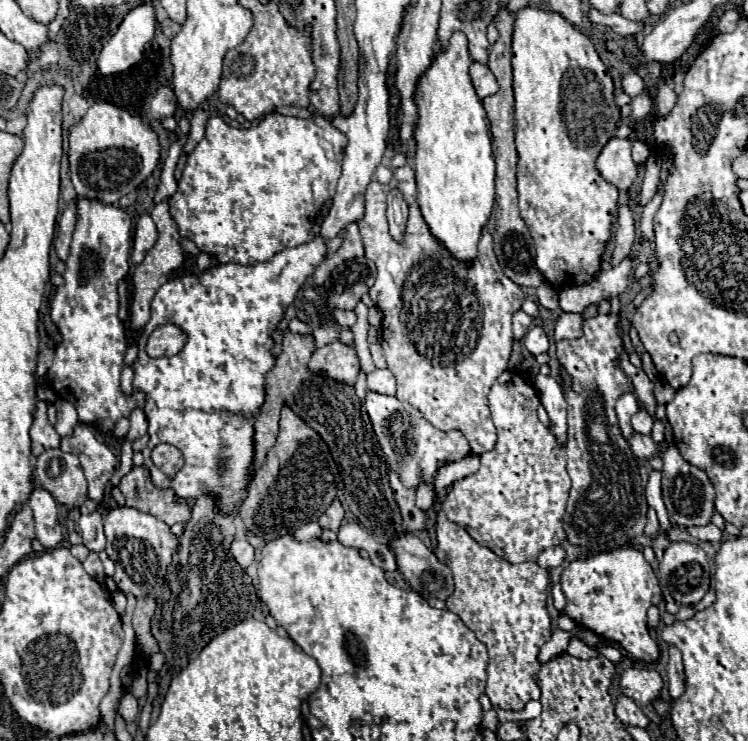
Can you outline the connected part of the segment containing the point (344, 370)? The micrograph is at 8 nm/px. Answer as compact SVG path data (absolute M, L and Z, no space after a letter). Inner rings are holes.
M336 340L316 348L310 360L310 370L344 384L356 384L356 376L360 374L360 358L352 346Z

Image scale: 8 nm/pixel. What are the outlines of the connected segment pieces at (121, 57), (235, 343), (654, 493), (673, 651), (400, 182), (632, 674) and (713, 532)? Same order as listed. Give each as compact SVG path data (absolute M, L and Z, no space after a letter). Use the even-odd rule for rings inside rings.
M140 4L126 14L118 32L108 40L98 56L98 70L102 76L114 76L128 72L128 68L136 66L148 42L154 36L156 16L150 4Z
M316 236L308 244L286 248L274 254L274 258L264 264L252 264L252 266L216 264L202 274L186 274L168 280L156 292L152 300L152 316L144 326L142 334L138 336L136 342L138 356L132 364L134 390L146 394L144 412L148 418L150 442L142 450L142 456L144 466L150 470L152 484L156 488L160 490L170 488L180 500L196 500L196 496L212 492L212 496L220 500L220 512L224 512L224 516L228 516L228 512L236 514L240 510L240 504L248 492L248 484L252 478L254 422L256 416L260 416L260 408L264 404L266 374L272 370L274 364L272 332L282 320L286 308L294 304L298 290L304 286L306 278L316 270L316 266L324 260L324 256L326 256L326 242L320 236ZM162 324L178 326L188 336L188 340L176 356L150 358L144 352L148 334ZM160 442L176 446L184 456L184 466L176 472L174 478L166 476L150 460L152 448Z
M650 470L650 480L646 484L646 500L656 510L658 520L660 520L660 530L662 530L662 534L666 534L668 528L670 528L670 520L668 520L668 514L666 514L666 508L664 508L664 502L662 502L660 480L662 480L662 472Z
M672 644L670 646L670 660L668 660L668 684L670 696L678 698L684 692L684 666L682 666L682 652Z
M402 166L394 170L394 176L388 184L380 184L372 180L366 190L366 212L358 222L366 258L374 260L378 266L376 282L370 288L370 298L382 310L382 348L388 360L388 368L396 376L396 396L398 400L406 400L416 406L430 424L440 430L460 430L476 456L488 452L496 444L496 428L490 420L488 410L488 390L494 380L508 368L510 352L512 352L512 314L522 306L524 292L518 284L514 284L500 268L494 254L494 240L490 228L484 226L482 238L478 242L478 256L470 262L462 262L452 256L436 236L432 236L428 224L420 214L420 206L416 202L416 182L414 170L410 166ZM398 188L410 206L410 218L404 232L404 244L396 244L388 234L386 220L386 196L390 190Z
M628 668L620 674L620 690L638 706L650 704L662 690L662 678L656 670Z
M712 523L702 527L690 527L686 529L687 532L701 541L720 541L722 538L722 531Z

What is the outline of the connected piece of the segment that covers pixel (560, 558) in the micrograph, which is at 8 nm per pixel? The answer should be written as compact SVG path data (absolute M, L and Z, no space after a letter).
M550 546L538 556L538 564L546 570L552 570L552 568L560 566L564 562L564 558L566 558L566 552L560 546Z

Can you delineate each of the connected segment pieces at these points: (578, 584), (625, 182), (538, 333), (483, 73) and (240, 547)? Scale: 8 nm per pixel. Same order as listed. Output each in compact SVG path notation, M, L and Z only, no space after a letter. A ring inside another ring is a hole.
M626 546L616 548L612 552L600 552L594 556L586 556L584 560L570 562L562 572L562 590L566 594L566 614L576 620L578 626L588 628L590 632L618 642L626 652L630 652L634 658L644 662L654 662L658 658L658 644L650 638L648 626L646 626L646 612L650 606L658 606L662 602L662 590L656 578L656 572L646 562L642 552L638 548Z
M610 138L596 158L596 168L604 180L614 184L618 192L628 192L638 176L638 168L630 156L628 138Z
M534 326L528 330L528 334L524 336L524 346L530 354L538 356L542 352L548 352L548 336L544 334L544 330L540 326Z
M474 62L470 66L470 78L474 82L474 88L476 88L476 94L478 94L480 100L484 100L486 96L492 96L492 94L498 92L498 82L496 82L494 74L486 66Z
M236 538L230 544L230 554L242 568L248 568L248 564L254 560L254 548L244 538Z

